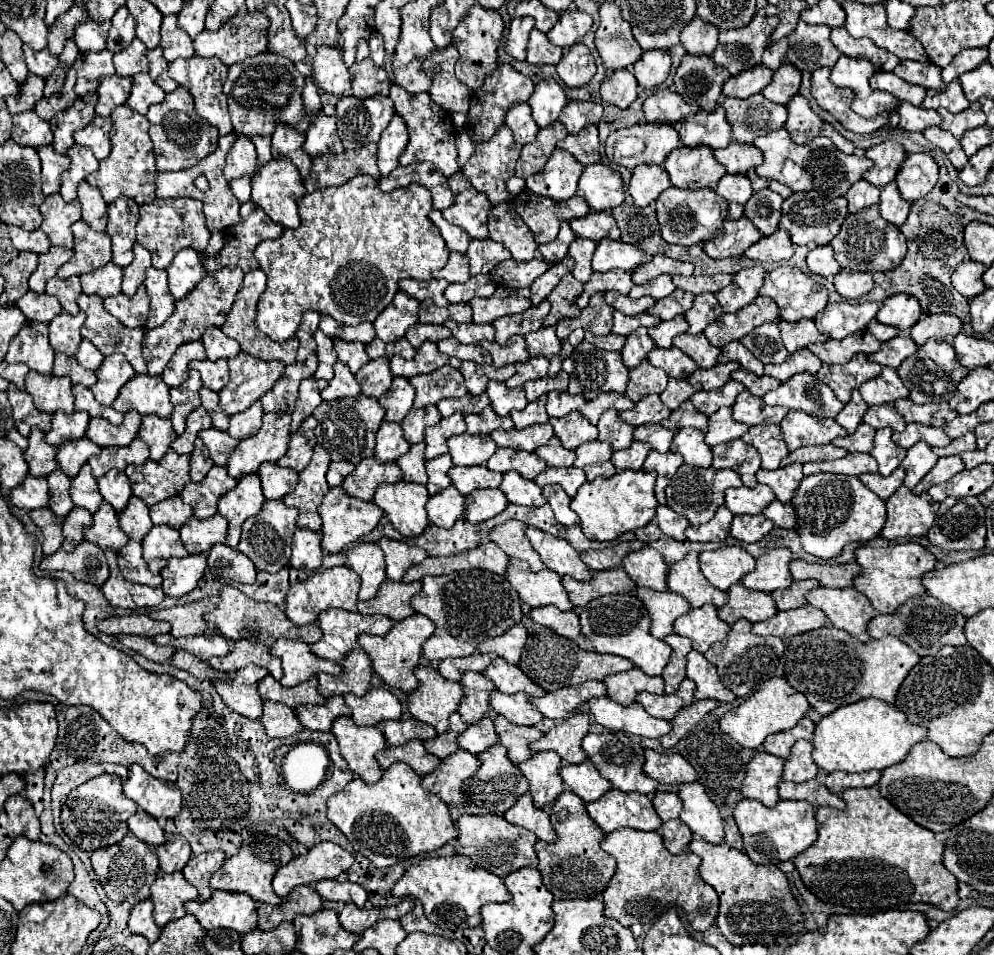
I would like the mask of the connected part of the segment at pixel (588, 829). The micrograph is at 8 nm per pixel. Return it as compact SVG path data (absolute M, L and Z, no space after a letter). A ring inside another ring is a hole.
M561 792L559 798L549 806L549 818L557 832L557 842L537 842L535 852L539 858L537 870L541 872L545 888L555 896L555 900L571 898L601 898L603 888L615 874L615 858L599 848L601 838L605 836L601 828L589 818L585 802L573 792Z

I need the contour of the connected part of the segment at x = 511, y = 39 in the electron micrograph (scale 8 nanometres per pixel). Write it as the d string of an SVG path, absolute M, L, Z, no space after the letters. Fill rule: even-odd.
M513 18L511 26L509 26L509 34L507 34L507 42L505 42L505 52L517 60L525 60L525 48L527 48L527 40L529 40L529 32L533 28L533 20L531 18Z

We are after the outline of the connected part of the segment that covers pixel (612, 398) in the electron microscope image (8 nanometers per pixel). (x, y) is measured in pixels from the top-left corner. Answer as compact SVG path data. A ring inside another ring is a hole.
M611 392L611 394L599 394L595 400L587 402L579 412L581 412L591 424L597 424L599 416L601 416L607 408L617 406L617 404L619 404L619 412L631 410L631 408L635 406L631 400L627 400L625 394L613 394L613 392Z

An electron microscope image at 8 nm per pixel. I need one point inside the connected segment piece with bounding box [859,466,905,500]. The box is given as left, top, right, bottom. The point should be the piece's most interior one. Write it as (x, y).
(884, 486)

